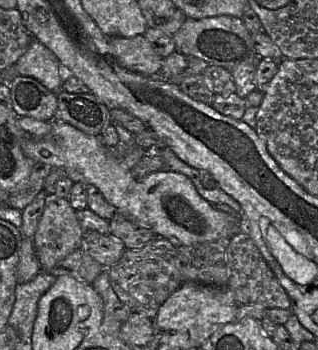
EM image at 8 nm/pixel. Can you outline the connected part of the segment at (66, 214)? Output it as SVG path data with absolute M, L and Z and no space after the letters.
M48 193L44 211L33 236L41 268L49 270L74 251L81 249L82 231L75 209L68 199Z

